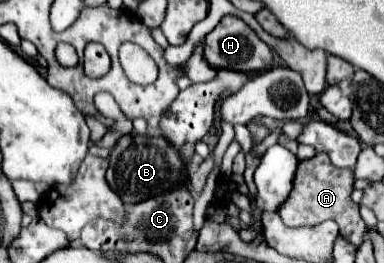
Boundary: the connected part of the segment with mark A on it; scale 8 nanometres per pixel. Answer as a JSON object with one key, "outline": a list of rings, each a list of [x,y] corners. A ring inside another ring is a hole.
{"outline":[[[317,153],[313,159],[299,163],[297,175],[293,181],[293,191],[287,197],[287,201],[279,207],[279,215],[288,227],[317,225],[319,221],[333,219],[339,225],[339,233],[347,241],[351,241],[353,245],[361,245],[365,241],[367,225],[359,215],[359,205],[353,203],[353,199],[351,199],[353,183],[355,183],[353,169],[337,169],[331,165],[327,155]]]}

